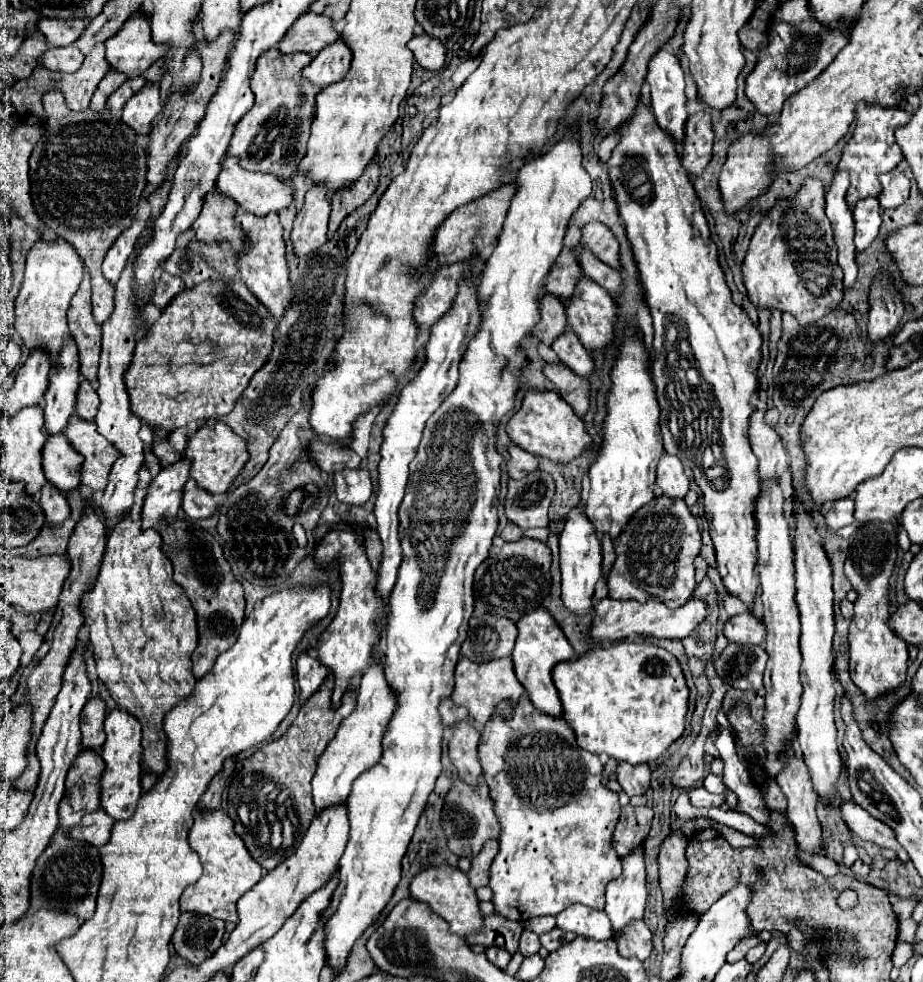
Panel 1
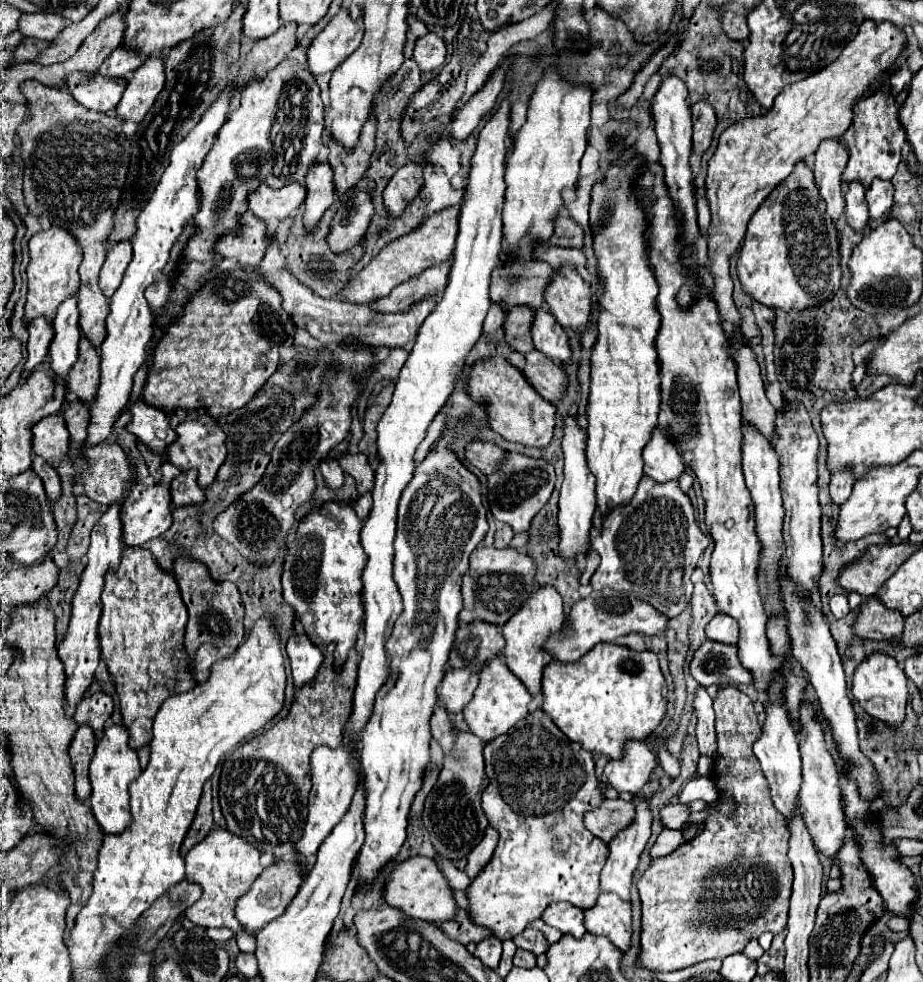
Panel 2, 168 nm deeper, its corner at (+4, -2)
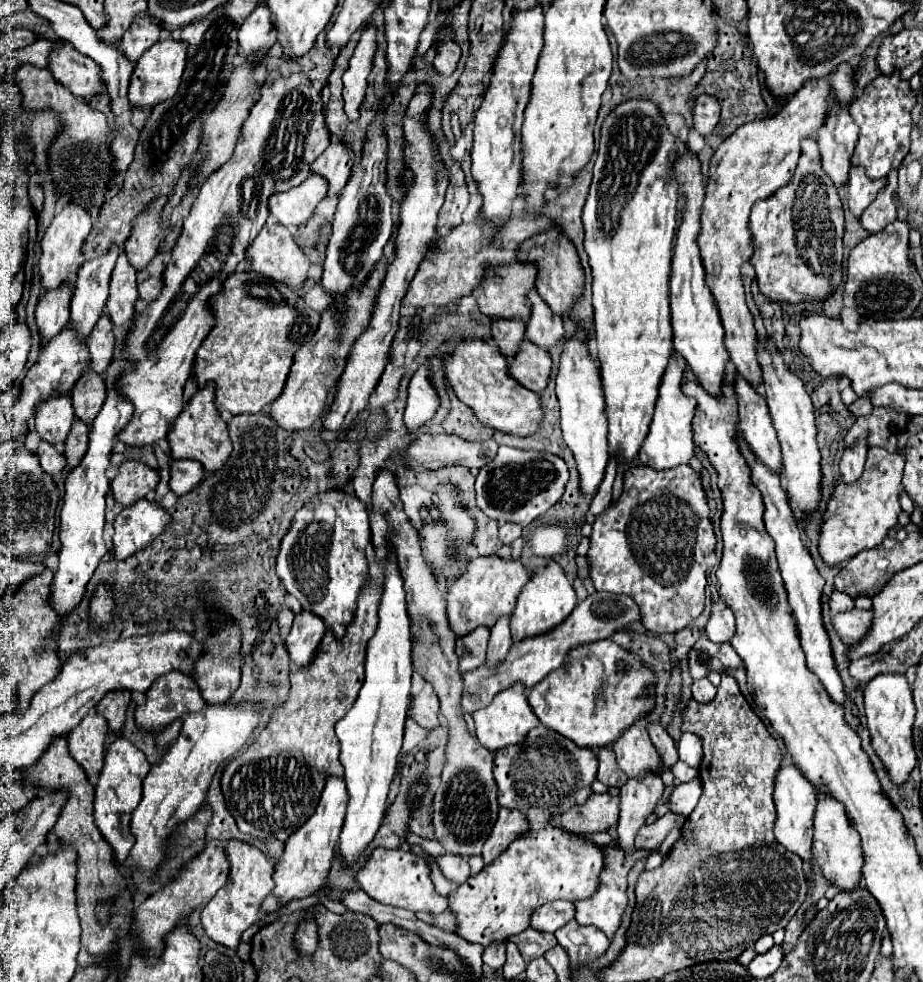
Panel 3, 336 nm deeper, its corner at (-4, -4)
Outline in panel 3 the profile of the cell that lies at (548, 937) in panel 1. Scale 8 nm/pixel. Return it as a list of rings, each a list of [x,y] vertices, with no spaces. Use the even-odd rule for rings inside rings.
[[[529,927],[527,931],[523,931],[519,935],[513,935],[509,941],[513,941],[519,947],[525,963],[541,957],[545,951],[549,951],[551,947],[557,945],[557,939],[553,933],[543,933],[533,927]]]

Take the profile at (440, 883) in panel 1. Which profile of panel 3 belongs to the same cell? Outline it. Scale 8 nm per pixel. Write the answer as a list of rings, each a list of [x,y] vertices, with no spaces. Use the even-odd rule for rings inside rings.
[[[377,849],[367,865],[359,871],[357,875],[359,887],[371,895],[375,901],[381,901],[383,905],[391,905],[391,907],[401,907],[401,909],[409,909],[413,913],[443,913],[449,907],[447,897],[441,897],[435,891],[435,885],[431,881],[431,865],[421,859],[419,855],[415,855],[413,851],[403,851],[403,849],[395,849],[395,851],[383,851]]]

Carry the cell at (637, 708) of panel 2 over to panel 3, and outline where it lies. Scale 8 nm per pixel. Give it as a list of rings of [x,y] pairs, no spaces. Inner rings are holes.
[[[605,639],[575,647],[565,667],[549,673],[529,691],[529,703],[545,727],[559,731],[559,735],[565,735],[579,747],[609,747],[625,729],[655,709],[655,699],[651,699],[655,683],[651,667],[639,661],[635,653]]]

